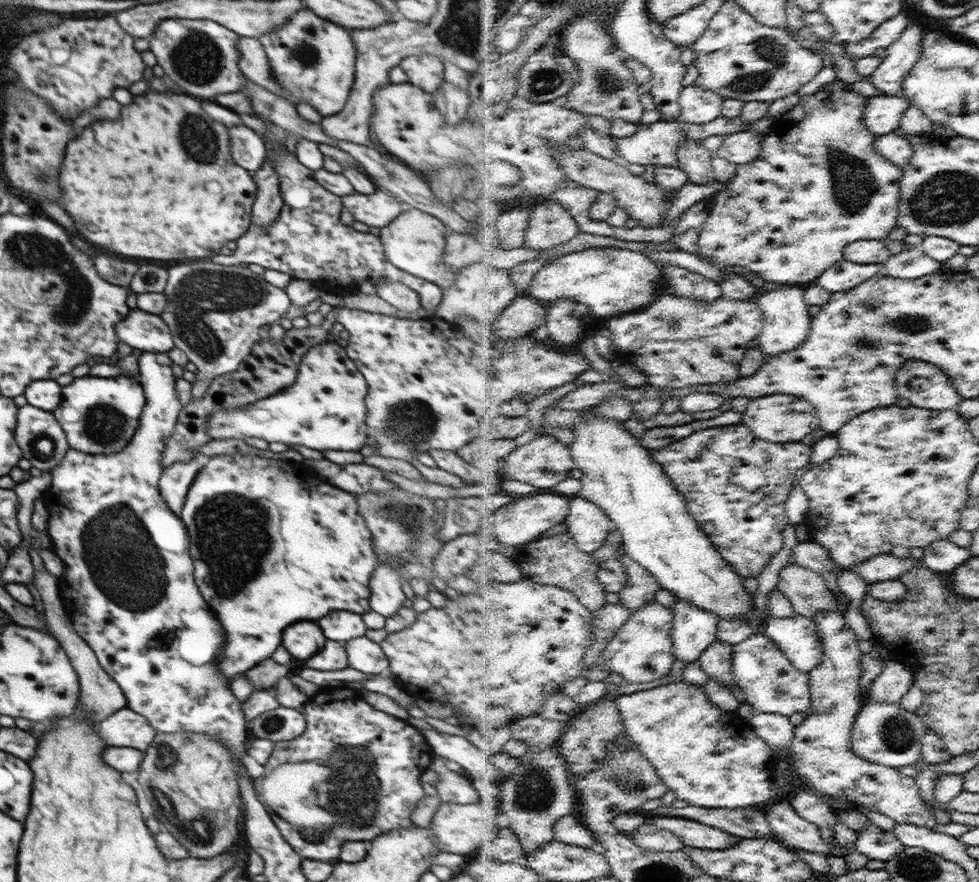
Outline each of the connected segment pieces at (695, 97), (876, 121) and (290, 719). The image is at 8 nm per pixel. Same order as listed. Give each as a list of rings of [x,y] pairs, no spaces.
[[[694,83],[685,88],[681,97],[683,118],[694,124],[710,124],[723,116],[725,99],[713,90]]]
[[[902,96],[872,97],[866,114],[866,125],[878,136],[890,134],[902,126],[902,120],[913,103]]]
[[[276,708],[260,714],[250,726],[258,739],[289,741],[306,730],[306,718],[294,708]]]

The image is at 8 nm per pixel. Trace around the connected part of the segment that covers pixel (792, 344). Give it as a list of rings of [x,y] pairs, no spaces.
[[[785,284],[782,289],[762,290],[756,301],[766,312],[766,326],[757,344],[766,351],[768,356],[776,356],[794,350],[812,334],[814,317],[810,314],[810,304],[806,302],[806,285]]]

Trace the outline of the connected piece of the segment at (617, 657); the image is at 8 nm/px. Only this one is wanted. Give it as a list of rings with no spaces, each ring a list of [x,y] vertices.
[[[650,603],[640,608],[619,630],[604,651],[602,661],[612,670],[622,674],[628,684],[646,684],[664,678],[672,672],[676,657],[674,640],[675,609],[665,604]]]

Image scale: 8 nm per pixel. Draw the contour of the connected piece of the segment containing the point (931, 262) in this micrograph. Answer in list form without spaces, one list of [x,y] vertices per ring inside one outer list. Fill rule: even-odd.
[[[924,246],[890,256],[885,262],[885,274],[896,278],[922,278],[942,268],[941,263],[923,252]]]

